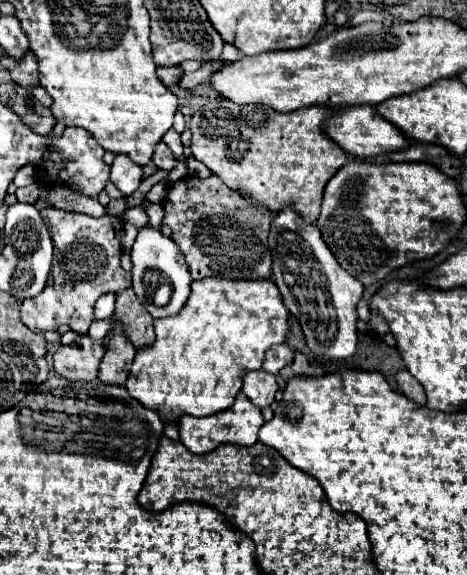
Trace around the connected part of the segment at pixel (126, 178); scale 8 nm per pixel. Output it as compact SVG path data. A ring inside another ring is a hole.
M116 155L110 169L110 181L128 197L138 189L142 181L142 167L132 163L126 155Z

